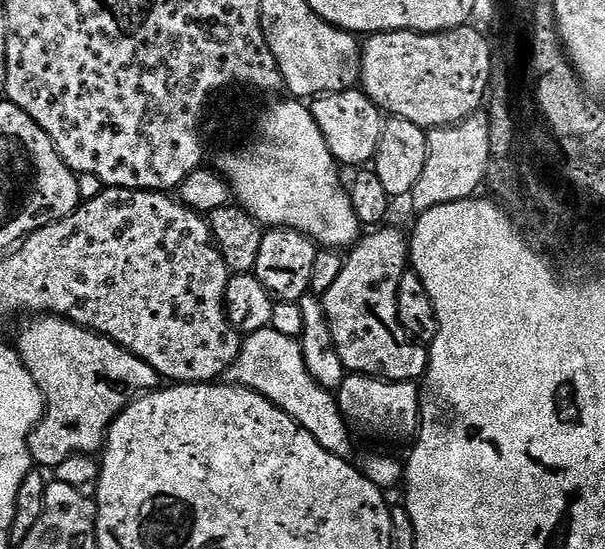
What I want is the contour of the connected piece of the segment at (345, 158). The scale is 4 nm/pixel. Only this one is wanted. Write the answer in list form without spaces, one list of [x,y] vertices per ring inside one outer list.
[[[362,89],[320,94],[310,103],[309,109],[313,120],[317,120],[317,128],[321,128],[321,136],[325,136],[325,144],[329,144],[329,152],[336,162],[344,167],[363,168],[374,159],[381,144],[385,114],[371,103],[371,98]]]

